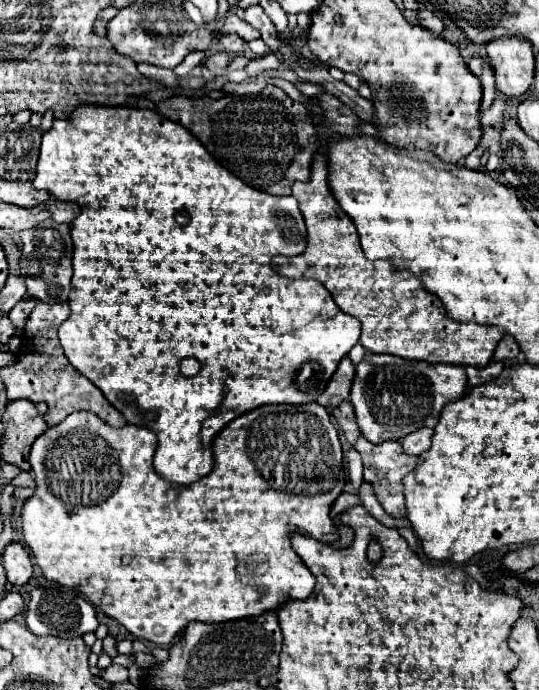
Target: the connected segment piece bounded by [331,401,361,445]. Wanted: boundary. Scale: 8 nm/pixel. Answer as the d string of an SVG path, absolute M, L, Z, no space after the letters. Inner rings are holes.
M345 401L337 407L331 409L331 417L339 423L339 427L343 429L345 437L349 439L349 443L353 445L357 439L359 439L359 429L357 429L357 423L355 423L355 417L353 417L353 405L351 401Z

